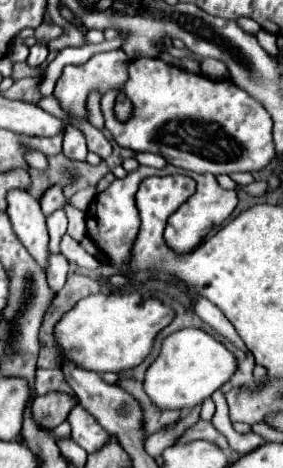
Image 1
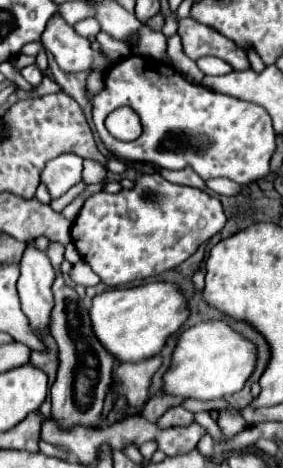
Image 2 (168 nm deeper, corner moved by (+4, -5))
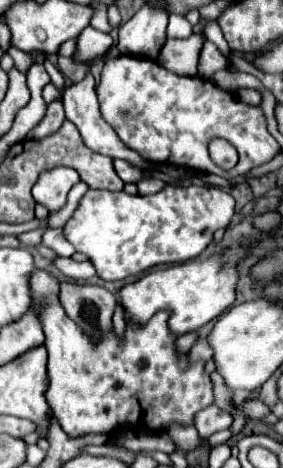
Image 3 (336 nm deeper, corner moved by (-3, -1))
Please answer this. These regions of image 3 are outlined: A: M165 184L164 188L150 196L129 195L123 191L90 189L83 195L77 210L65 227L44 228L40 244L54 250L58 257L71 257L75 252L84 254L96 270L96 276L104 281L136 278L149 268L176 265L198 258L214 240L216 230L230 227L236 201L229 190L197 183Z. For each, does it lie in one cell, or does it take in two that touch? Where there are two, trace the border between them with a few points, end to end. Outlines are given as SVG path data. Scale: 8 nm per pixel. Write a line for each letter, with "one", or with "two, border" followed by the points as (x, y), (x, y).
A: two, border (63, 227), (63, 236), (76, 251)

